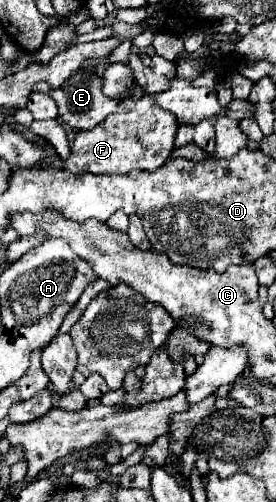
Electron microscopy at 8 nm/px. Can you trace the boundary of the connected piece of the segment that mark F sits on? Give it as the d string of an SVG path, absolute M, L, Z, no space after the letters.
M151 96L141 100L123 100L121 108L111 114L95 130L75 134L71 144L71 156L63 164L65 170L73 174L93 172L93 174L129 174L133 170L157 170L169 158L175 146L177 118L167 110L161 110Z

